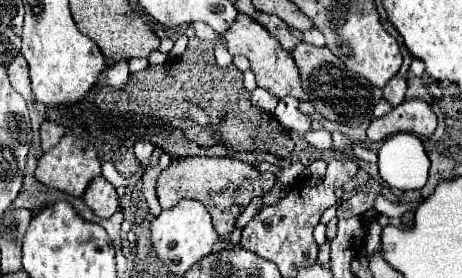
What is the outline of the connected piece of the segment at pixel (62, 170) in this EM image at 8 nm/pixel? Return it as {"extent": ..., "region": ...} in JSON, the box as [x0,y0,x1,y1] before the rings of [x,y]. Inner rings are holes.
{"extent":[36,134,100,196],"region":[[[66,134],[54,148],[50,148],[50,152],[44,152],[38,158],[38,166],[36,166],[36,178],[42,184],[46,184],[54,190],[62,190],[72,196],[82,196],[86,186],[96,176],[100,176],[100,160],[98,160],[94,144],[90,144],[88,140],[74,136],[74,134]]]}

